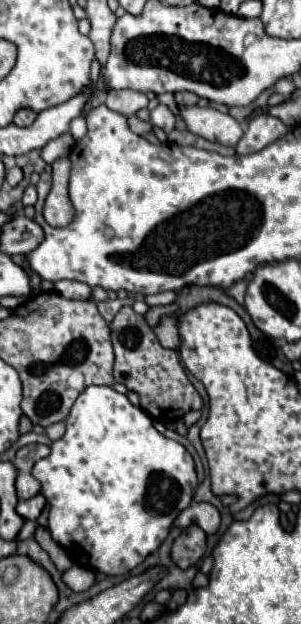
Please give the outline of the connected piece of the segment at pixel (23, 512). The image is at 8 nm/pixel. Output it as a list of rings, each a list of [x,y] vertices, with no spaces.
[[[39,493],[27,501],[19,501],[17,503],[17,513],[23,517],[23,519],[29,519],[29,521],[37,521],[37,517],[41,515],[45,507],[45,497]]]

